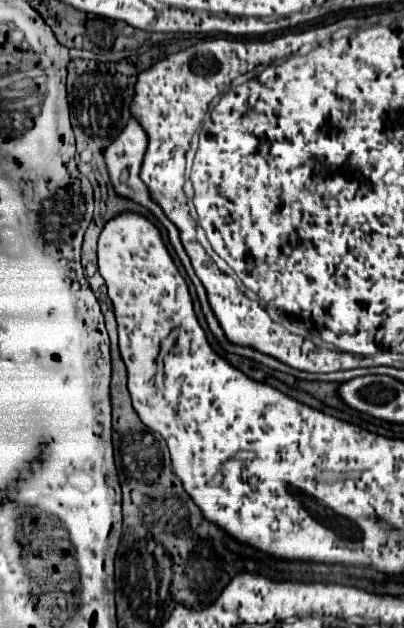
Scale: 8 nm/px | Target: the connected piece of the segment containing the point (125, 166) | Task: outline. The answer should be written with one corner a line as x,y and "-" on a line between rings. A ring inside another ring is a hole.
130,120
130,124
118,134
118,138
112,142
112,146
108,146
108,150
104,152
106,168
108,168
108,174
110,174
110,182
112,182
114,192
116,192
118,196
128,198
128,200
132,200
132,202
144,206
146,210
150,210
150,212
158,218
158,222
168,230
170,244
174,246
178,258
180,258
180,260
182,260
182,258
188,258
186,252
184,252
184,248
182,248
182,244
180,244
180,238
178,238
178,230
176,230
176,226
164,216
162,208
150,200
148,188
144,186
144,182
142,182
140,176
138,176
138,174
140,174
140,166
142,166
142,158
144,158
144,152
146,152
146,146
148,146
148,136
146,136
146,132
142,130
142,126
140,126
136,120

